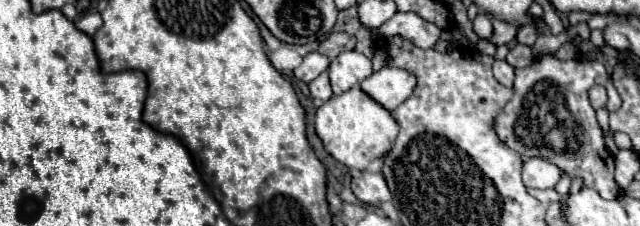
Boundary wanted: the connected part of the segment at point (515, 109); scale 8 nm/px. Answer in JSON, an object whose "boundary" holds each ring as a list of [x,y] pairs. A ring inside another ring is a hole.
{"boundary":[[[542,55],[528,69],[516,69],[514,97],[496,115],[492,129],[496,131],[500,141],[506,147],[518,151],[522,159],[530,159],[530,157],[546,159],[556,167],[560,167],[570,179],[582,179],[584,187],[596,189],[602,199],[616,199],[620,195],[620,187],[614,181],[614,157],[606,149],[602,129],[588,101],[588,89],[602,81],[610,81],[610,75],[606,73],[600,61],[588,61],[588,59],[558,61],[550,55]]]}

